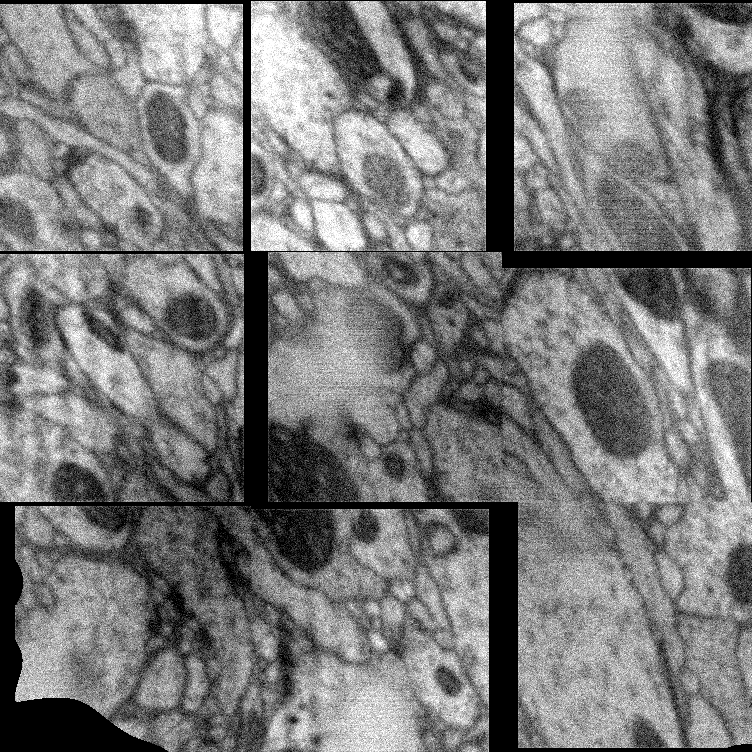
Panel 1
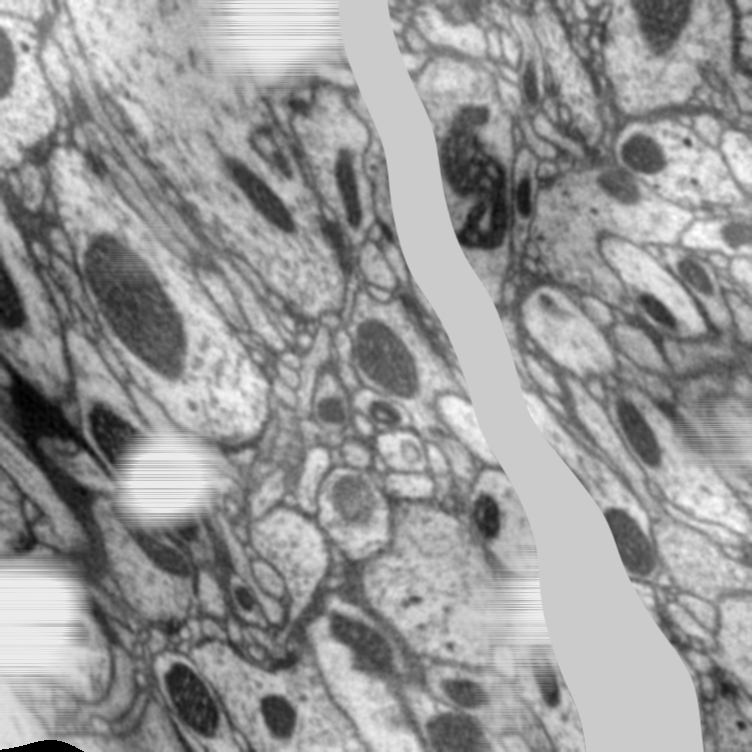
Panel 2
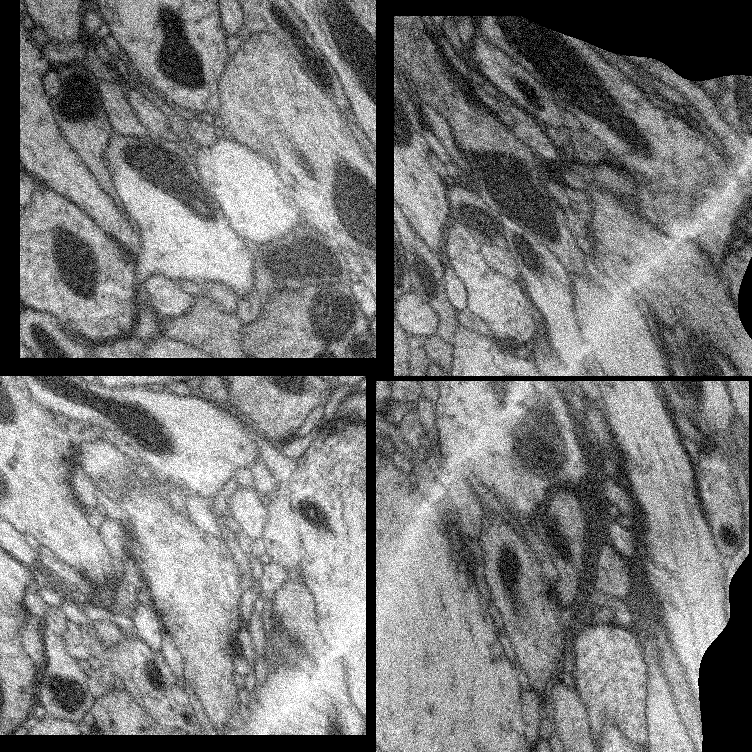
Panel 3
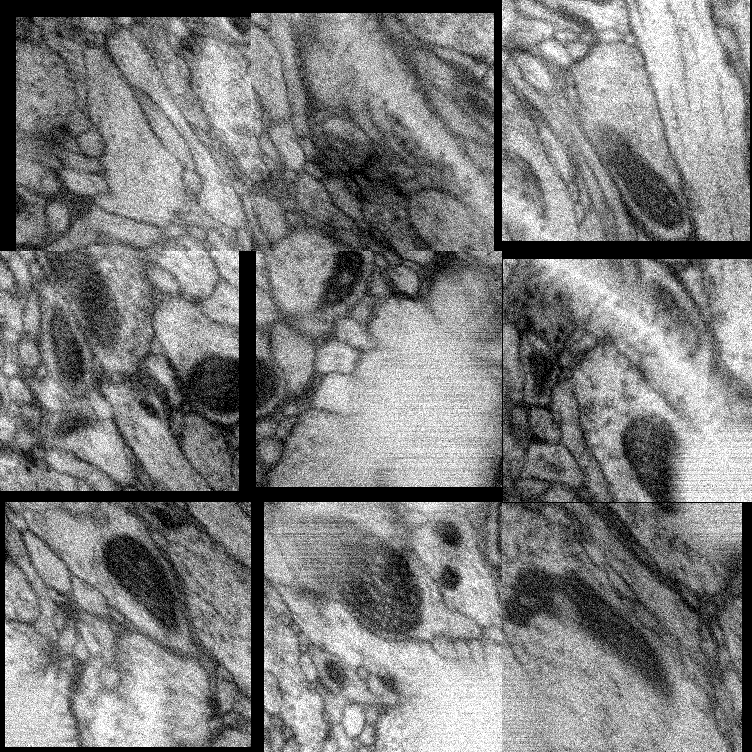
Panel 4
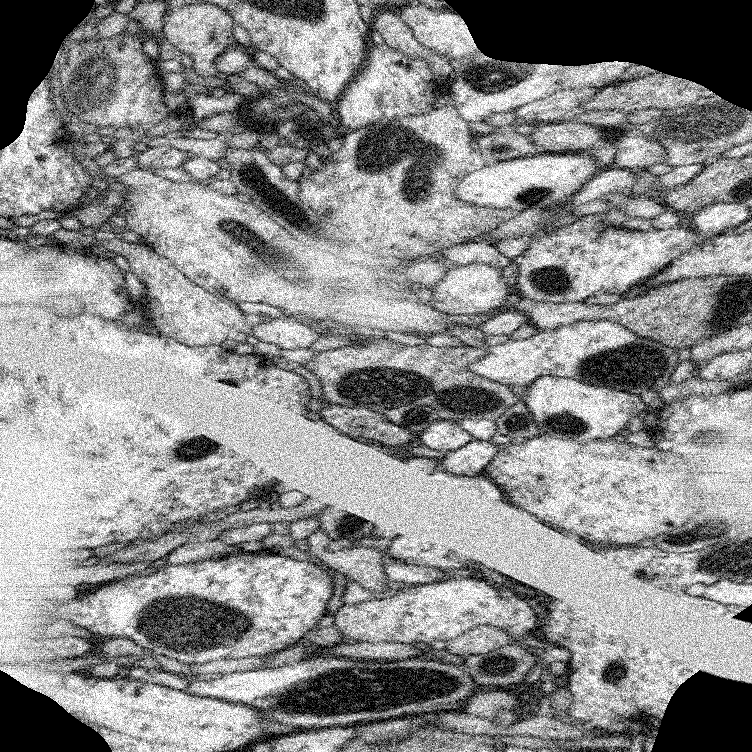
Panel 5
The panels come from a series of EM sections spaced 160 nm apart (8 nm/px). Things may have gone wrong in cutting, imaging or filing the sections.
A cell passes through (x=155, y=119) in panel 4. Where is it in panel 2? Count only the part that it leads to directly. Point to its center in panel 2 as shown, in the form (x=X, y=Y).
(x=702, y=611)

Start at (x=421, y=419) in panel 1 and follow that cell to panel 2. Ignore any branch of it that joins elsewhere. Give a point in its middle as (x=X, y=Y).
(x=318, y=355)

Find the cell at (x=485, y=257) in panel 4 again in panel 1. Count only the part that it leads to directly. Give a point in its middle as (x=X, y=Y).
(x=375, y=164)

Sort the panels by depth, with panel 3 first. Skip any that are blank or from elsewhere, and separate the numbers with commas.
3, 5, 2, 1, 4

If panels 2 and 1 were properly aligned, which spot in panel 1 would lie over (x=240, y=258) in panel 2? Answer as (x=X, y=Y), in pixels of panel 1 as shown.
(x=503, y=453)

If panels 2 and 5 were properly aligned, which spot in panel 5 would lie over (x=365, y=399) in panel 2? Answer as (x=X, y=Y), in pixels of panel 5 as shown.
(x=384, y=425)

